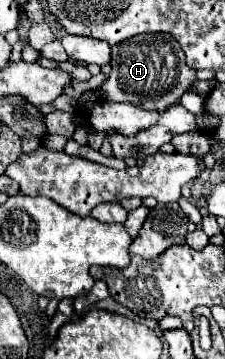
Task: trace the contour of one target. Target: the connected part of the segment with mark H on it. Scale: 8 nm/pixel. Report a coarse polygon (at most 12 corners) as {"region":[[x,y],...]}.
{"region":[[151,32],[113,46],[99,92],[163,112],[195,70],[179,42]]}

